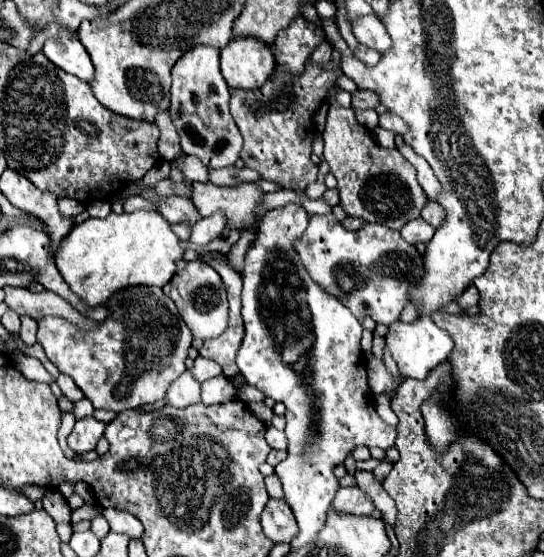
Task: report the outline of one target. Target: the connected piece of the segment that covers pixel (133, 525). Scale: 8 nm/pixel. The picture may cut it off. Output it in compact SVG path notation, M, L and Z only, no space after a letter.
M103 508L101 514L105 516L105 520L109 522L111 530L115 532L123 532L129 538L141 538L143 534L143 524L129 512L123 510L115 510L115 508Z

